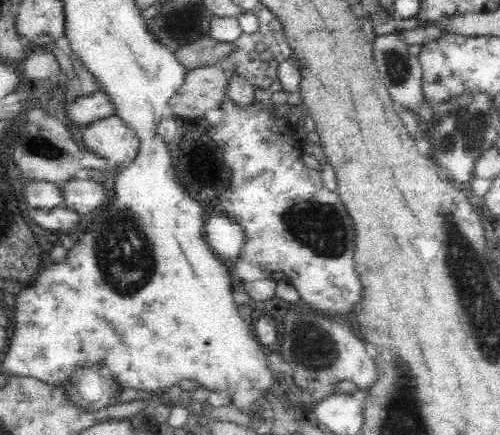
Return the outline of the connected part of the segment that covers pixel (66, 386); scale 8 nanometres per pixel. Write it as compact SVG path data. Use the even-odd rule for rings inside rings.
M101 359L90 361L90 363L82 361L82 363L76 363L76 367L64 377L65 381L60 387L64 397L72 406L86 412L97 412L121 402L120 395L122 395L124 388L115 378L116 376L107 369L107 365Z

